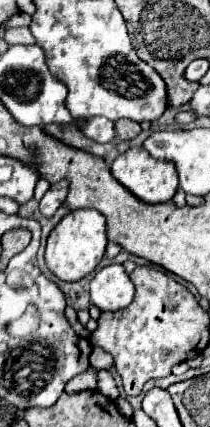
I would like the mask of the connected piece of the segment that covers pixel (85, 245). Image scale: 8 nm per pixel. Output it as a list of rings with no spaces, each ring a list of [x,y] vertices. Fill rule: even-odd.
[[[89,208],[73,210],[49,234],[47,250],[45,250],[45,264],[59,280],[75,282],[99,266],[99,262],[103,260],[103,254],[105,254],[105,246],[107,246],[105,216],[101,212],[89,210]]]

